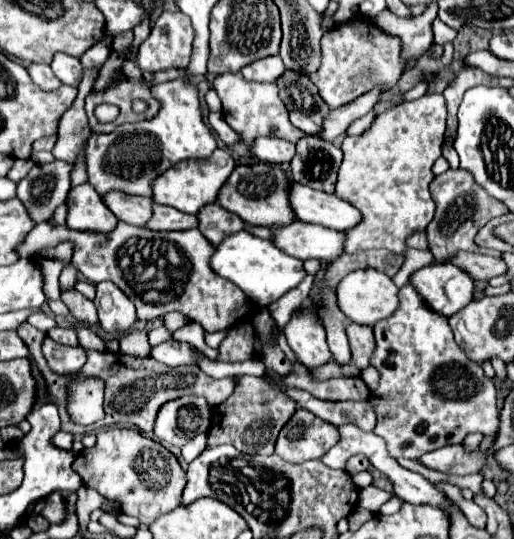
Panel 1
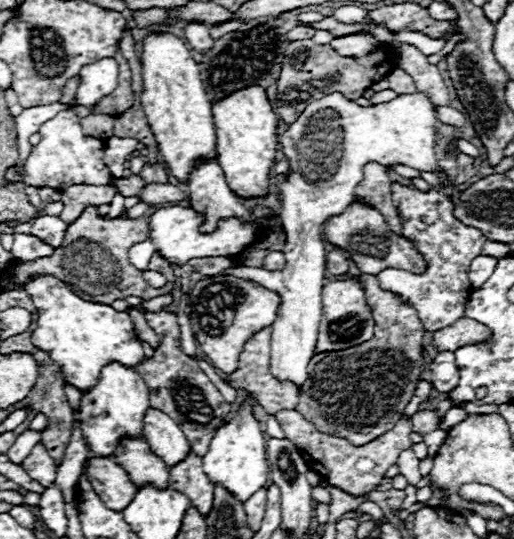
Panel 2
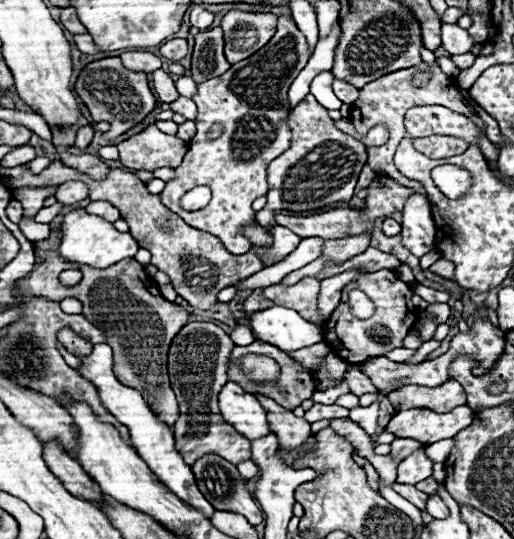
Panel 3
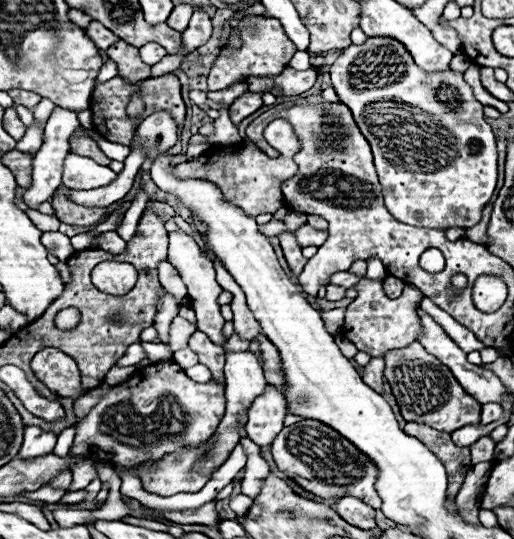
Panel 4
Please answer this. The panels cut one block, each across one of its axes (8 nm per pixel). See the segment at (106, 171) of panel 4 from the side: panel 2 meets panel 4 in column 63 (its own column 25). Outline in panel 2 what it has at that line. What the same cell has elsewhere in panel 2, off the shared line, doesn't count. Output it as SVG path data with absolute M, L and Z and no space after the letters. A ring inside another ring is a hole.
M72 110L60 112L56 118L42 124L38 132L42 140L32 148L32 154L26 162L26 178L22 178L26 186L36 186L36 188L50 186L64 190L74 184L90 184L90 186L110 184L110 170L102 162L104 158L102 140L86 136L82 132L80 118Z

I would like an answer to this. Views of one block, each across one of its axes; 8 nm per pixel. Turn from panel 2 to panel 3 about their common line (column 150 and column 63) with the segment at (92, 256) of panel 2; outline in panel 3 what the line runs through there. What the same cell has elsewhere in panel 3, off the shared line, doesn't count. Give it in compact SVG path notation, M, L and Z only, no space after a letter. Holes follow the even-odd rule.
M54 226L54 228L52 228L52 234L50 234L50 238L48 238L48 240L36 242L36 250L38 250L36 254L38 254L38 256L40 256L40 260L44 260L44 262L42 262L42 264L40 264L40 266L38 266L38 268L36 268L36 270L34 270L34 272L32 272L32 274L28 276L28 278L22 278L22 280L20 280L20 290L18 290L18 298L20 298L20 300L22 300L22 298L28 298L28 296L46 296L46 298L50 298L50 300L58 300L58 296L74 296L74 298L78 298L78 300L82 302L82 314L84 314L84 318L88 318L88 320L90 320L92 324L98 324L98 328L100 328L100 330L104 332L104 336L108 336L108 338L106 338L106 342L108 342L108 344L112 346L112 350L114 350L114 374L116 374L116 378L118 378L118 380L120 380L120 382L122 382L124 386L130 386L130 388L138 390L138 392L140 392L140 394L144 396L144 400L146 400L146 404L150 406L150 410L152 410L152 412L154 412L154 414L156 414L156 416L158 416L158 418L160 418L160 420L162 420L164 424L168 424L168 426L174 426L174 424L176 424L176 420L178 420L178 416L180 416L180 412L178 412L178 402L176 402L176 396L174 396L174 392L172 392L172 388L170 388L170 380L168 380L168 370L166 370L166 362L168 362L168 360L166 360L166 358L168 358L168 348L170 348L170 342L172 342L172 338L174 338L174 336L176 336L176 332L180 332L180 328L182 328L182 326L184 326L184 324L188 322L188 316L190 316L190 314L188 314L188 312L186 312L184 308L180 308L178 304L172 304L172 302L164 300L164 298L162 298L162 296L160 296L160 294L156 292L156 290L158 290L156 282L154 282L154 280L152 280L152 278L150 278L150 276L146 274L146 270L144 270L144 268L142 268L142 266L140 266L140 264L138 264L136 260L132 260L132 264L112 264L112 268L102 268L102 270L100 270L100 268L88 268L88 266L76 266L76 264L68 264L66 260L54 260L54 258L50 258L50 252L40 252L40 250L44 250L44 248L48 248L48 246L50 246L50 248L52 248L52 246L58 246L58 242L60 242L60 226ZM74 266L76 266L76 268L78 268L78 270L82 272L82 282L80 282L80 284L76 284L76 286L70 286L70 288L66 288L66 286L62 286L62 284L60 284L60 280L58 280L58 274L60 274L62 270L68 270L68 268L74 268Z

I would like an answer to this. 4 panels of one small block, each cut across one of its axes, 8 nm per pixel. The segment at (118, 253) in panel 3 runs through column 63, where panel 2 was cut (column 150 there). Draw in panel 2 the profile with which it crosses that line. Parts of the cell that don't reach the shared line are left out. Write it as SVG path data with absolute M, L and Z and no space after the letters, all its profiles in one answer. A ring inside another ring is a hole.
M170 206L170 208L156 210L150 216L150 240L138 242L128 250L130 264L136 266L138 270L146 270L146 266L148 266L154 252L162 254L166 260L170 260L174 264L180 264L180 266L186 264L192 258L212 258L212 256L214 258L216 256L234 258L234 256L242 254L250 244L256 244L256 240L262 234L256 228L254 222L242 222L238 218L220 218L218 228L212 234L202 234L200 224L202 224L202 214L198 214L190 206L188 208Z

